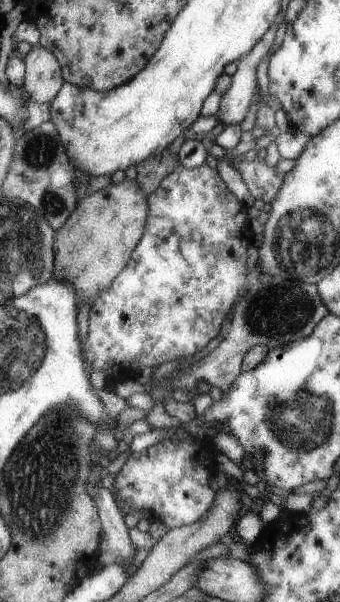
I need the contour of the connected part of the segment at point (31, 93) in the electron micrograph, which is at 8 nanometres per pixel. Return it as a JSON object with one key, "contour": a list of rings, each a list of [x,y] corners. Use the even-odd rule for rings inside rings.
{"contour":[[[35,46],[35,50],[23,60],[26,64],[24,94],[35,103],[55,101],[66,84],[57,56],[45,46]]]}

